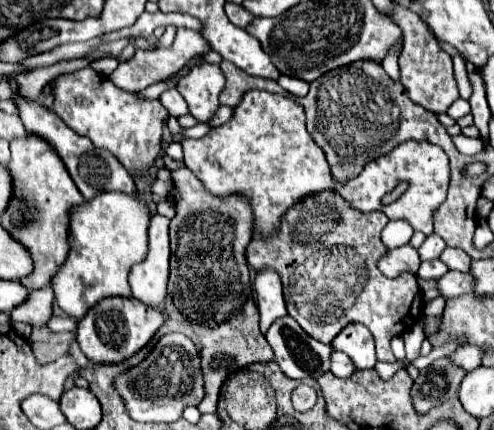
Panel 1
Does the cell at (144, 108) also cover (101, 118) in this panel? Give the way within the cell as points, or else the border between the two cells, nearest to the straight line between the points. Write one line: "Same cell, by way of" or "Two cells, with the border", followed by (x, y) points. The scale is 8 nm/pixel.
Same cell, by way of (131, 109), (118, 113), (110, 108)

